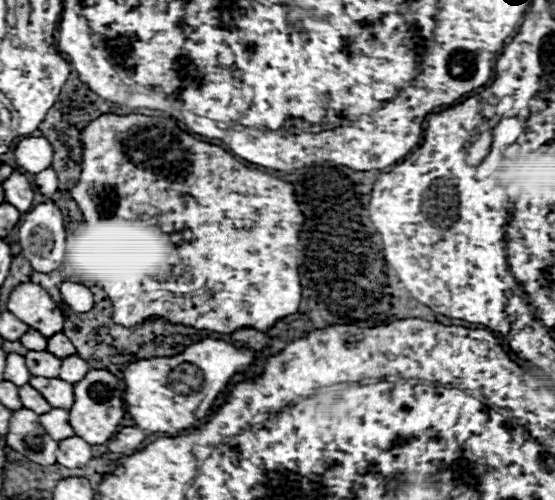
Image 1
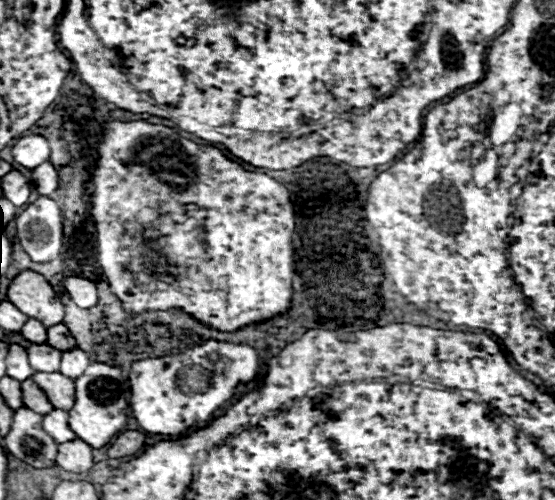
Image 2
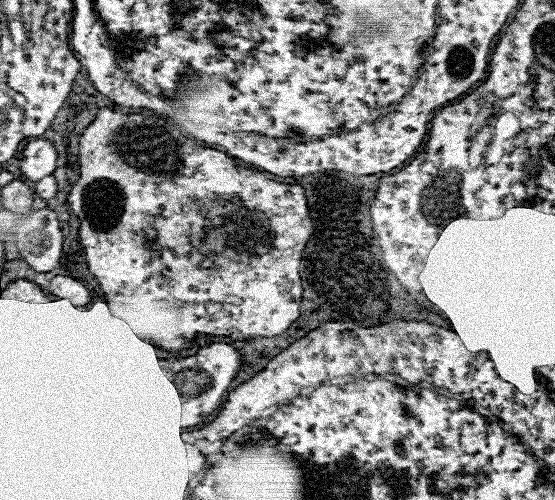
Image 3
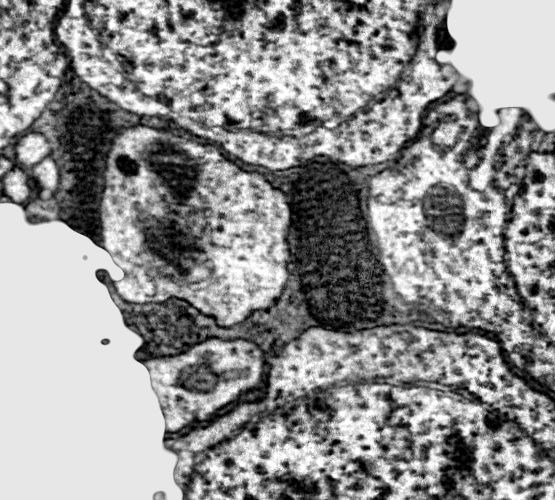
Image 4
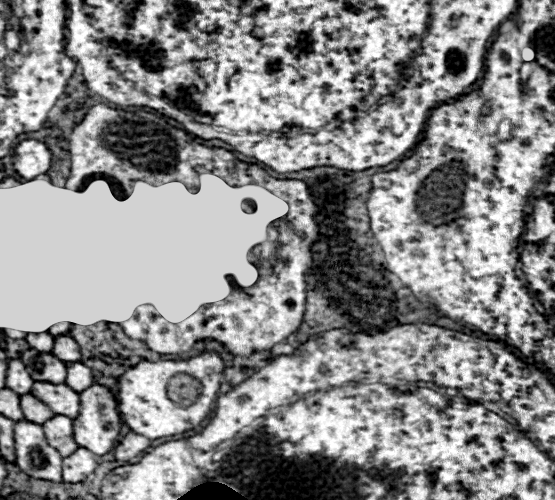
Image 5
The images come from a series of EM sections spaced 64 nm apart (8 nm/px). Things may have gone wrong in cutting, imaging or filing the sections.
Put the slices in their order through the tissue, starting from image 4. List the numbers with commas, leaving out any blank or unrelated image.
4, 2, 1, 3, 5

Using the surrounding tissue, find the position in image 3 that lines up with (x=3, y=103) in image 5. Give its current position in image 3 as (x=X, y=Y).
(x=12, y=104)

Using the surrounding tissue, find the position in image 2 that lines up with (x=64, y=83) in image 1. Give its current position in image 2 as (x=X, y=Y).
(x=66, y=81)

